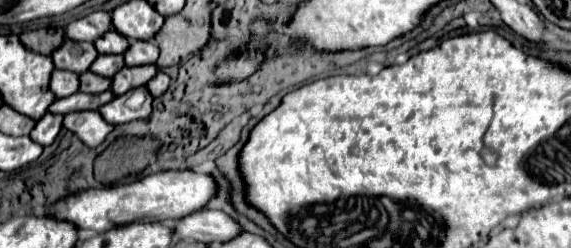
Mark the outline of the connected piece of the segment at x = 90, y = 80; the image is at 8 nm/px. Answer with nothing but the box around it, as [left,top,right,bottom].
[81,73,111,93]

